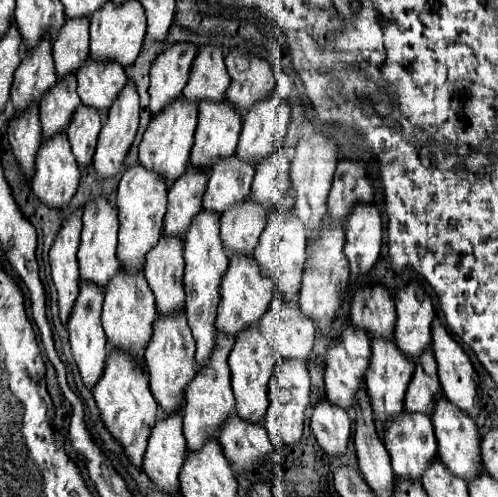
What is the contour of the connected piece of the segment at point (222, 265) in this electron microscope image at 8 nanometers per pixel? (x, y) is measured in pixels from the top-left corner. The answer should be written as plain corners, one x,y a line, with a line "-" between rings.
201,210
193,216
191,226
185,234
185,292
187,292
187,320
193,330
195,342
197,342
197,362
203,366
207,358
211,356
213,344
215,344
215,316
217,316
217,300
219,300
219,286
225,274
225,268
229,266
227,252
223,248
221,236
219,236
219,214
213,210

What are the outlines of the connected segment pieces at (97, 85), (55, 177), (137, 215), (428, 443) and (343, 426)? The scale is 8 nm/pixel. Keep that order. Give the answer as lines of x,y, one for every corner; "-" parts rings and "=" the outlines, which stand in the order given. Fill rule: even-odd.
91,60
77,70
77,94
83,104
95,106
97,110
107,112
109,104
117,98
117,92
127,82
125,68
113,60
=
57,132
57,136
53,134
51,138
41,140
41,146
39,146
37,156
35,156
35,174
31,180
33,180
31,182
33,192
47,206
65,208
69,204
71,196
75,194
75,190
79,186
79,166
75,162
75,156
71,152
71,146
69,146
65,132
=
135,162
123,172
115,198
117,198
117,208
119,208
117,258
129,272
143,270
145,252
149,252
149,248
157,244
163,230
163,218
167,212
167,182
155,170
149,170
141,162
=
403,410
401,416
395,416
393,422
389,422
385,428
385,448
391,456
391,466
397,476
421,480
423,470
437,458
437,440
431,418
421,412
=
329,400
317,402
311,416
311,430
319,446
327,454
331,456
345,454
351,436
351,420
341,406
331,404

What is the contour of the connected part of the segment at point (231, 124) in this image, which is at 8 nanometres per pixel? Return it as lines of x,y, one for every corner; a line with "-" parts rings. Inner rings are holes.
201,100
191,164
209,170
217,158
231,156
237,148
241,124
243,116
229,100

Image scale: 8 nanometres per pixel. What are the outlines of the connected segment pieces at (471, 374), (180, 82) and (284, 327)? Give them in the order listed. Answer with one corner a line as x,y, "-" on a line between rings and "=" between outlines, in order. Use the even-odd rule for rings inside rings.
439,318
431,326
431,348
439,364
439,380
445,396
471,418
479,414
477,374
461,344
447,332
=
191,42
167,44
167,48
159,52
159,56
155,58
149,70
149,76
151,76
149,110
151,114
161,112
171,100
177,98
177,94
183,92
189,80
187,76
189,76
195,54
197,54
197,46
=
275,292
259,328
283,358
309,358
315,326
313,320
299,308
297,300
285,300
279,292

